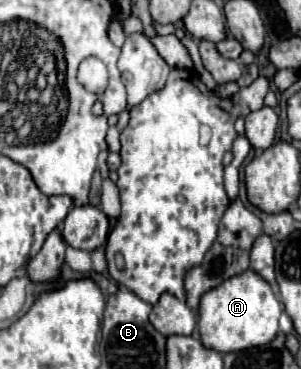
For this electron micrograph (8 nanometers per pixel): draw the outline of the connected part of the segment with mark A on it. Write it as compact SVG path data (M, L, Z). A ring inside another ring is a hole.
M245 270L235 278L229 278L219 286L219 290L211 290L207 298L199 304L199 330L201 342L207 348L217 352L239 352L253 346L263 346L275 338L279 332L279 316L281 302L275 298L267 280L263 280L255 270Z

